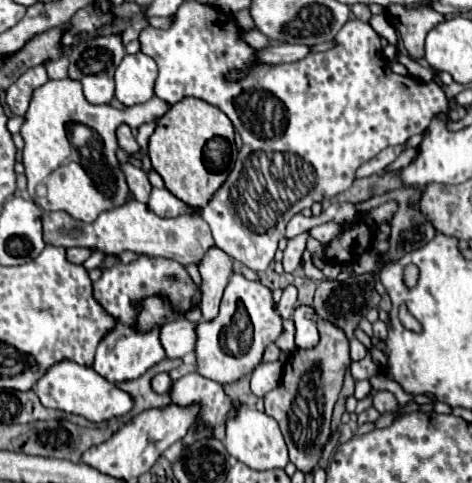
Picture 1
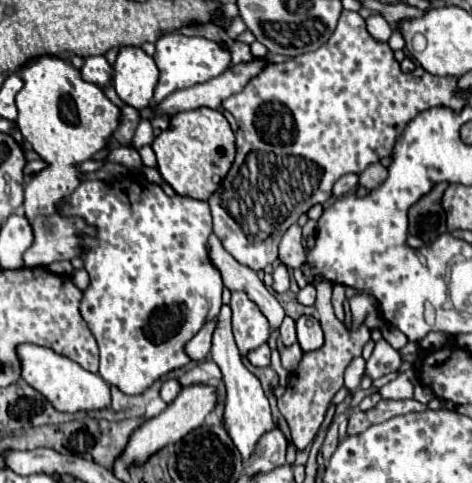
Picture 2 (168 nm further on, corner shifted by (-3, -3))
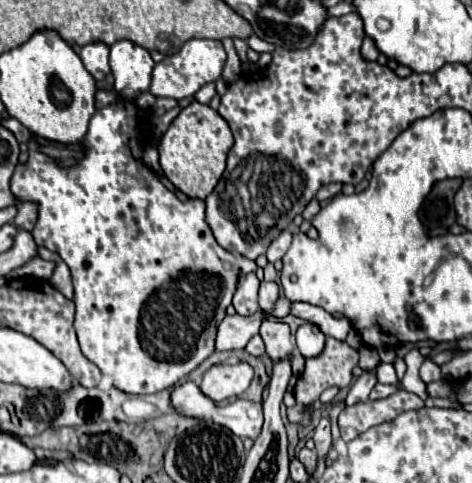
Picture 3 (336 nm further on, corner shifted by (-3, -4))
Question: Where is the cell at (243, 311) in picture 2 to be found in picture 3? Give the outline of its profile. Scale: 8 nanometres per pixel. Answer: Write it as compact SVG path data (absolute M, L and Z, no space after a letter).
M250 272L242 278L234 294L234 308L238 314L248 316L258 310L258 286L260 286L260 280L255 272Z

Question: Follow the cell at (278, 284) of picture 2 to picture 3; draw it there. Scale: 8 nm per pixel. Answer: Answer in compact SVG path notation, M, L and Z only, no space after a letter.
M262 282L258 292L258 305L262 310L268 310L272 302L278 298L278 284L276 282Z

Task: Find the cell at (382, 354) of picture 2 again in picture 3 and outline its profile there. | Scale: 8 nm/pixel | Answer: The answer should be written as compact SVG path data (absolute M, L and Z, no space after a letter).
M364 372L362 376L358 376L346 396L346 406L352 406L352 404L358 404L358 402L366 402L368 400L368 394L370 390L374 388L376 384L376 372Z

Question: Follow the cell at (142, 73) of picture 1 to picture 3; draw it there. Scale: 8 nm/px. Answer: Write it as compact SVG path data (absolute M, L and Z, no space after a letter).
M118 40L110 46L110 68L118 96L136 100L150 86L154 60L146 48L130 40Z

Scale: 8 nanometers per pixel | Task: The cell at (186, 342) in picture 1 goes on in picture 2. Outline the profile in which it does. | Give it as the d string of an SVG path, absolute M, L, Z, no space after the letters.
M208 321L186 345L184 351L192 361L202 361L206 353L210 351L210 341L212 341L212 329L216 327L216 321Z

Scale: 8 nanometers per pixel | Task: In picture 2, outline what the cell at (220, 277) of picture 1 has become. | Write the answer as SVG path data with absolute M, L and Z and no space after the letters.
M222 305L220 313L216 317L216 329L212 335L212 351L210 351L214 363L220 367L222 375L224 375L224 385L226 385L226 405L224 405L224 427L230 435L230 439L234 441L236 449L240 451L242 459L248 459L258 443L258 439L272 431L274 427L274 419L270 415L270 405L268 405L268 397L260 385L260 381L256 379L256 375L252 375L240 357L240 351L236 349L234 343L234 335L232 335L232 327L230 327L230 307Z

